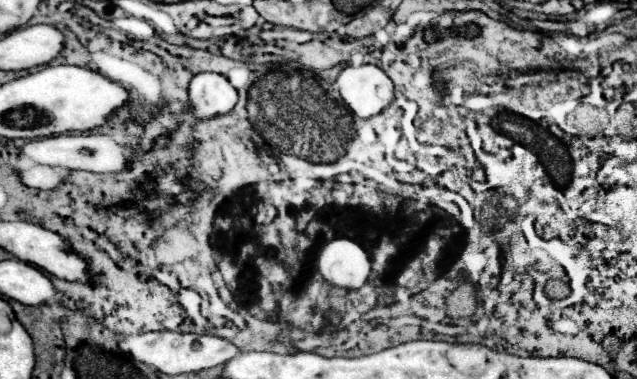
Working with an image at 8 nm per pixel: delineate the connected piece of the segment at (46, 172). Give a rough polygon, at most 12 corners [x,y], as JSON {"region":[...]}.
{"region":[[50,166],[18,170],[30,188],[56,188],[64,176]]}

